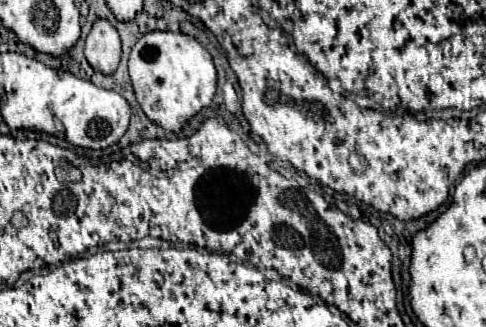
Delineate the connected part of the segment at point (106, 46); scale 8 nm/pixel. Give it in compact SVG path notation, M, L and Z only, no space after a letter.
M98 19L92 25L86 37L84 55L96 71L102 71L102 73L116 71L120 63L120 35L106 19Z

